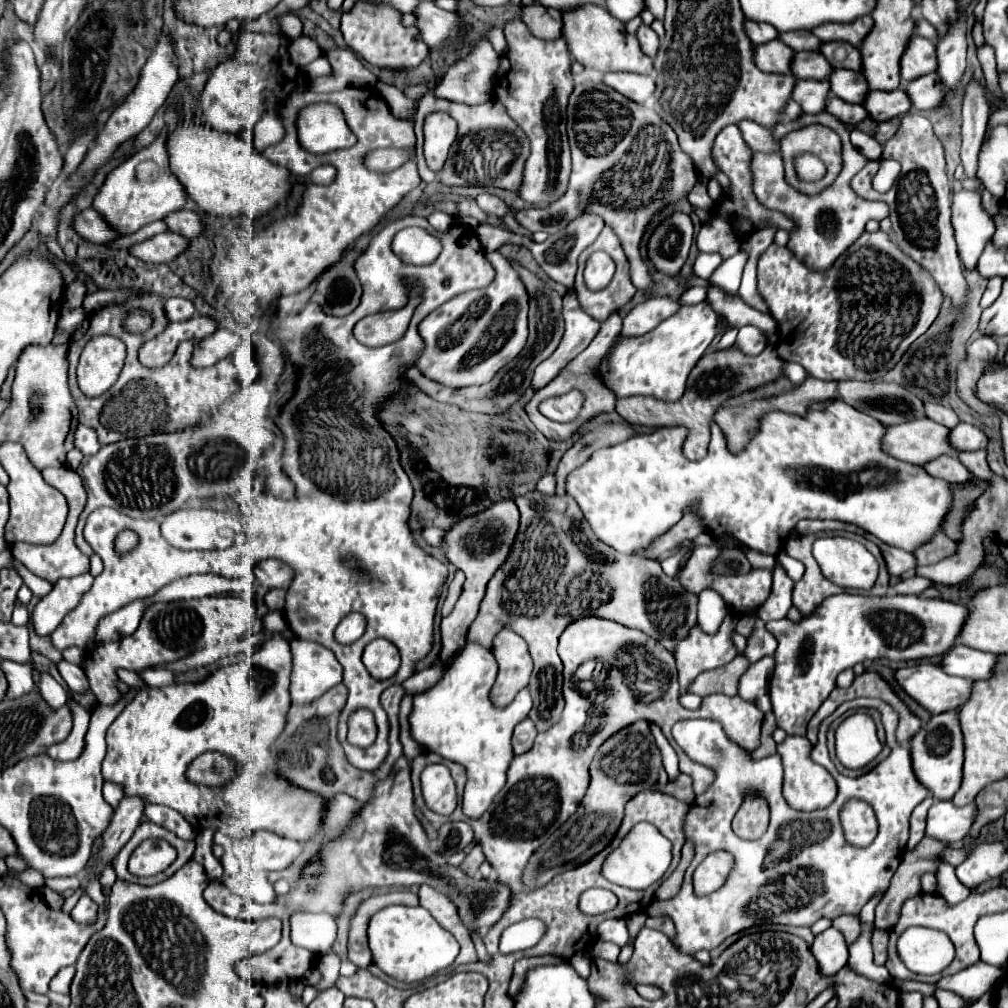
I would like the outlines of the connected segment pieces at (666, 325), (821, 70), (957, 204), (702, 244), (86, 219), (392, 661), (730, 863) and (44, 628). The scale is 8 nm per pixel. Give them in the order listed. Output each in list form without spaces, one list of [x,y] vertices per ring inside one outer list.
[[[706,301],[684,305],[676,315],[662,321],[650,333],[628,339],[620,337],[618,347],[614,347],[610,359],[602,365],[602,375],[618,397],[650,395],[662,401],[676,401],[684,393],[688,373],[694,369],[716,335],[718,315]]]
[[[796,53],[792,61],[792,75],[798,79],[818,79],[824,81],[830,77],[834,67],[826,61],[822,53]]]
[[[958,191],[952,203],[952,227],[956,231],[958,253],[966,269],[972,269],[984,251],[986,241],[996,231],[992,215],[982,207],[978,191]]]
[[[712,213],[712,217],[702,225],[696,243],[700,251],[720,253],[722,259],[728,259],[740,251],[740,241],[736,239],[732,225],[726,223],[718,213]]]
[[[86,209],[80,215],[74,215],[74,229],[92,243],[112,243],[122,237],[96,209]]]
[[[376,639],[376,641],[370,641],[366,645],[362,661],[364,661],[364,665],[372,677],[388,679],[400,667],[400,653],[390,641]]]
[[[726,851],[708,855],[694,871],[694,893],[708,895],[718,891],[718,887],[726,883],[732,867],[734,867],[734,857],[726,855]]]
[[[84,573],[74,579],[60,579],[54,589],[40,599],[40,603],[34,609],[32,623],[38,635],[50,635],[62,619],[78,607],[78,599],[92,587],[92,575]]]

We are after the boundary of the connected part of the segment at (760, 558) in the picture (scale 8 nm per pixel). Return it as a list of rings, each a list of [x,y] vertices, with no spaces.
[[[742,547],[742,551],[744,551],[746,559],[752,563],[754,569],[770,569],[770,571],[774,569],[776,557],[772,557],[772,555],[762,555],[760,551],[748,551],[746,547]]]

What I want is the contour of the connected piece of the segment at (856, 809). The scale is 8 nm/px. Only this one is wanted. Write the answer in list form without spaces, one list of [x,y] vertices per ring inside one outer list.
[[[850,799],[840,811],[840,823],[844,829],[844,839],[854,847],[868,847],[878,835],[874,809],[866,801]]]

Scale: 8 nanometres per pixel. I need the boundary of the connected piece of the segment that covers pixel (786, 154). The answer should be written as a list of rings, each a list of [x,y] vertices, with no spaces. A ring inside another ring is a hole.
[[[820,124],[809,125],[793,131],[780,140],[781,154],[783,157],[784,168],[786,171],[786,181],[790,183],[790,187],[794,187],[796,191],[802,191],[804,195],[816,195],[818,191],[824,191],[836,177],[838,177],[838,171],[842,171],[842,141],[836,132],[828,127]],[[803,153],[812,153],[817,155],[828,167],[828,173],[824,179],[820,181],[814,181],[814,183],[806,183],[806,181],[800,181],[796,177],[796,169],[794,169],[794,160],[797,156]]]

